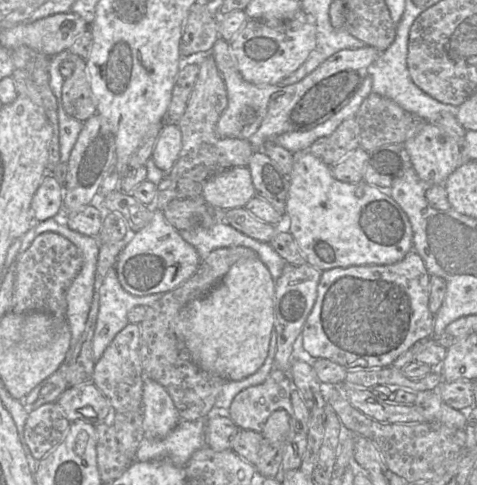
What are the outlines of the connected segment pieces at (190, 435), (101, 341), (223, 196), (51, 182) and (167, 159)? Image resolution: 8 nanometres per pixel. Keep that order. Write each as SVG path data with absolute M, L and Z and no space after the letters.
M207 419L181 420L164 439L144 438L136 452L136 461L166 460L184 467L191 455L206 446L205 428Z
M115 267L107 272L99 294L99 310L92 339L93 358L96 362L115 336L129 324L128 312L137 306L150 306L163 295L131 295L121 286Z
M234 167L212 175L205 182L201 196L215 209L244 207L255 196L249 168Z
M46 174L31 202L36 222L60 216L63 211L63 197L64 187L57 182L52 174Z
M165 122L153 147L151 158L164 172L169 172L182 147L182 134L176 123Z

